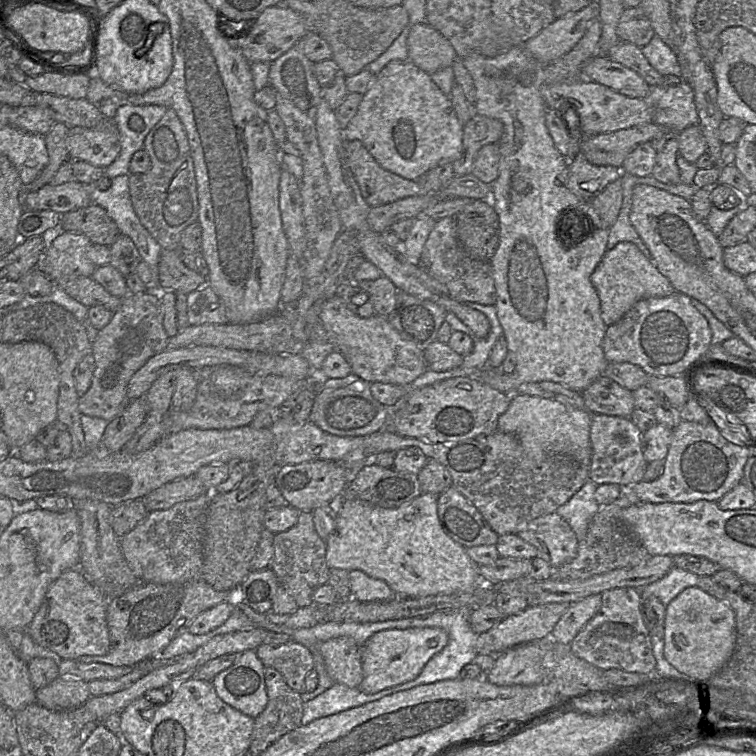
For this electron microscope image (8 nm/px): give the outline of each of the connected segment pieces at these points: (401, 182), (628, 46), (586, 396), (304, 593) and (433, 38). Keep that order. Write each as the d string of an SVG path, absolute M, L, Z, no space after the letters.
M360 141L345 142L345 155L361 194L370 207L423 195L417 181L382 168Z
M620 41L608 51L606 56L635 71L650 86L664 85L663 75L650 65L641 48L633 43Z
M603 375L592 382L581 395L591 414L630 417L636 409L632 392Z
M300 511L297 523L285 532L275 534L274 557L271 569L280 585L294 598L298 607L307 607L313 603L314 590L327 584L330 568L326 562L326 542L315 530L313 515L310 511Z
M427 22L410 25L407 45L408 60L429 75L451 67L457 57L450 42Z

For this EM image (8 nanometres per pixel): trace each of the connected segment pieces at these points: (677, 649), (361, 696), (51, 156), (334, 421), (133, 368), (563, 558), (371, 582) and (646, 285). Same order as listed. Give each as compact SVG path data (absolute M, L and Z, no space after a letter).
M689 587L683 590L675 599L673 599L669 604L666 605L666 612L665 612L665 620L664 620L664 657L666 660L675 667L679 672L687 675L685 677L691 684L697 684L702 681L707 681L713 675L715 675L718 671L720 671L724 665L728 662L731 658L735 647L736 647L736 617L734 611L731 607L715 597L711 596L710 594L706 593L705 591L701 590L698 587Z
M334 683L325 692L313 700L304 703L301 726L307 725L316 719L328 717L351 708L380 700L381 698L398 692L410 690L416 686L417 684L413 684L408 686L408 689L404 689L403 683L375 694L368 694L363 692L360 688L350 688L344 684Z
M56 122L44 135L48 162L38 177L26 186L26 191L36 191L49 184L61 164L69 158L66 146L68 130L69 128L65 124Z
M348 397L332 405L329 421L332 427L341 430L353 430L369 425L379 410L372 403L362 398Z
M148 286L144 293L127 294L120 307L113 312L111 321L98 331L92 344L91 354L95 361L95 370L88 391L79 397L78 408L81 414L96 418L102 418L108 422L117 417L129 404L127 387L132 376L143 367L146 362L157 354L168 349L169 336L163 326L162 304L160 292L155 286Z
M556 512L530 521L517 534L533 545L538 557L557 568L577 555L578 539L569 524Z
M360 570L349 572L351 598L361 602L387 601L396 593L383 580L368 576Z
M619 242L613 248L606 250L590 275L590 281L600 299L601 318L606 326L618 322L635 303L642 299L666 297L675 292L670 281L632 242Z

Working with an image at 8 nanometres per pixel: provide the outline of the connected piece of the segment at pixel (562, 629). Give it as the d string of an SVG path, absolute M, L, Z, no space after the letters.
M601 594L570 603L568 610L554 626L550 637L557 643L569 646L584 625L600 610L601 605Z

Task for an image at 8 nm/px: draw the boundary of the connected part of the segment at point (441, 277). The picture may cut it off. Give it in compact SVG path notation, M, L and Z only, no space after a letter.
M446 217L436 222L425 243L420 266L432 278L445 285L456 301L495 306L497 295L491 265L487 261L475 260L467 255L458 240L454 217Z

